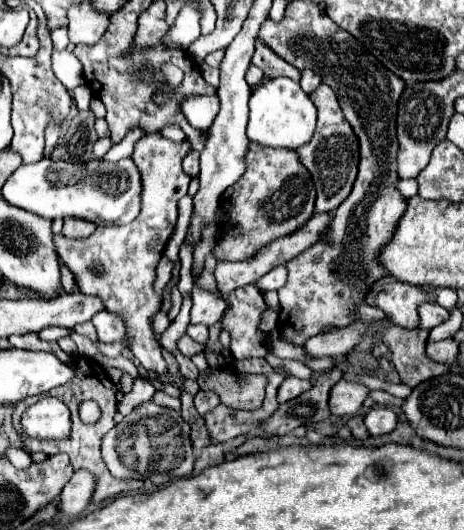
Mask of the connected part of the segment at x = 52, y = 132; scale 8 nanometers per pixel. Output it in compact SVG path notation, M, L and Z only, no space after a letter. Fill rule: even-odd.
M50 122L46 126L46 150L44 150L44 156L48 158L50 152L54 150L56 142L58 142L58 136L60 136L60 122Z

